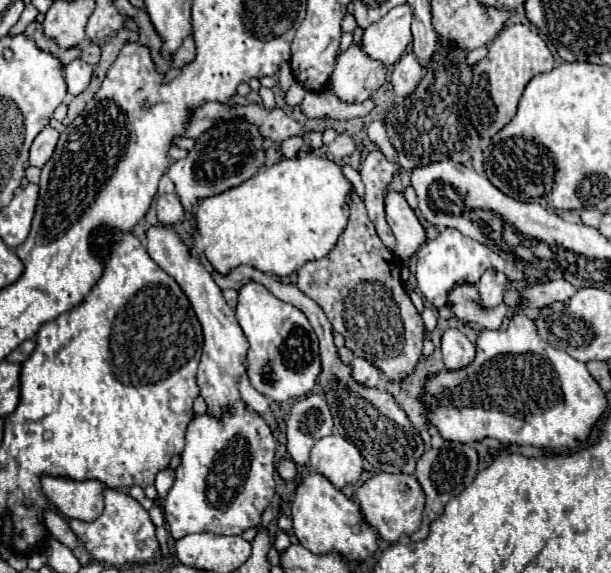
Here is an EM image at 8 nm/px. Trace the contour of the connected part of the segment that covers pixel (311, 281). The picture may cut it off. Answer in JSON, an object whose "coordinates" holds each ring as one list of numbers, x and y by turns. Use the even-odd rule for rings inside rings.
{"coordinates":[[351,193,349,225,337,241,335,249,323,259,305,263,297,271,297,287,325,311,333,329,345,337,345,347,349,347,355,353,355,357,365,357,367,361,373,361,373,365,377,365,389,381,403,379,413,371,417,359,421,357,425,325,415,305,411,303,407,291,403,289,399,257,385,249,385,245,377,237,373,223,367,217,365,203,357,197,357,193]]}

